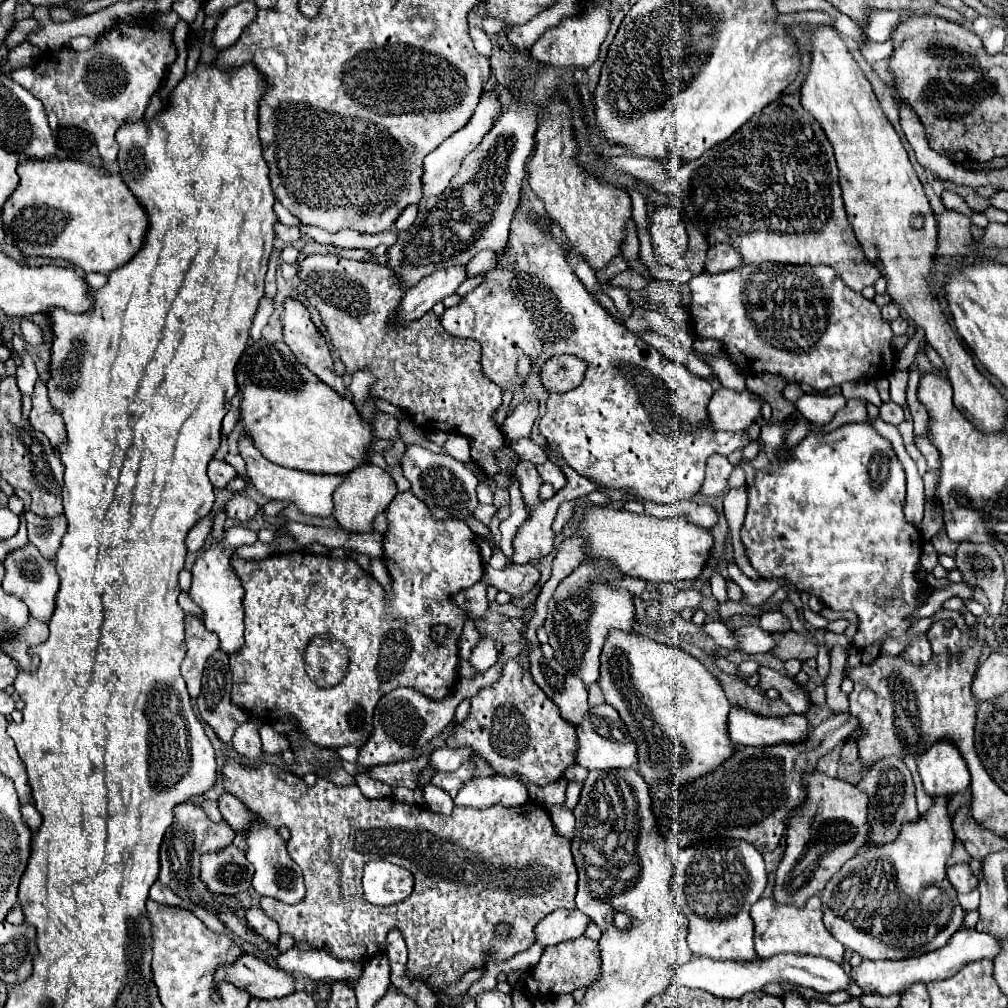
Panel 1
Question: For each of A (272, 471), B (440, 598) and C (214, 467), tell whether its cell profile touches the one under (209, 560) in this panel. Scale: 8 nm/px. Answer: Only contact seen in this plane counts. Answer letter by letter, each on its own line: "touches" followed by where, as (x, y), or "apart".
A: apart
B: touches (241, 603)
C: apart

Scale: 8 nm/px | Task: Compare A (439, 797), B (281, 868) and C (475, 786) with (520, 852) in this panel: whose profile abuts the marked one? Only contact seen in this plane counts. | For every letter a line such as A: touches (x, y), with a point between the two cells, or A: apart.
A: touches (438, 813)
B: touches (302, 878)
C: touches (492, 805)

